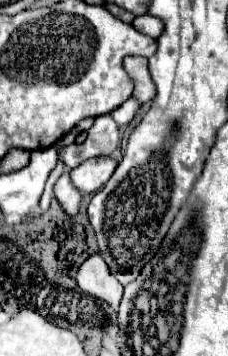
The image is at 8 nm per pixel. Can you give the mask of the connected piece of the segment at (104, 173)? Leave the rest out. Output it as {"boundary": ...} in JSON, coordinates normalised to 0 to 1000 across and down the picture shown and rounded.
{"boundary":[[[399,444],[303,483],[320,522],[355,545],[408,545],[487,500],[513,455],[487,444]]]}

